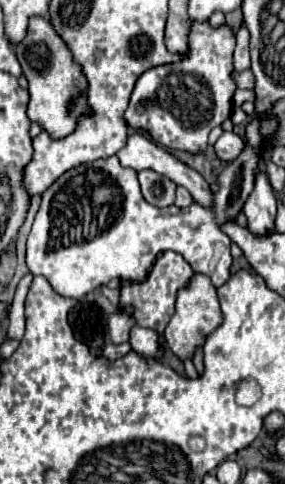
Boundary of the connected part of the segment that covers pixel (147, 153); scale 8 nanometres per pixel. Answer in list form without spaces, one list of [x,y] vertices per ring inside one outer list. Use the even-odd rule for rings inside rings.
[[[142,133],[128,135],[126,147],[120,149],[116,155],[124,167],[132,167],[136,171],[152,169],[160,175],[166,175],[176,185],[186,187],[196,203],[202,203],[202,207],[210,207],[210,199],[214,199],[214,191],[210,189],[206,179],[196,169],[172,157],[164,147],[146,139]]]

